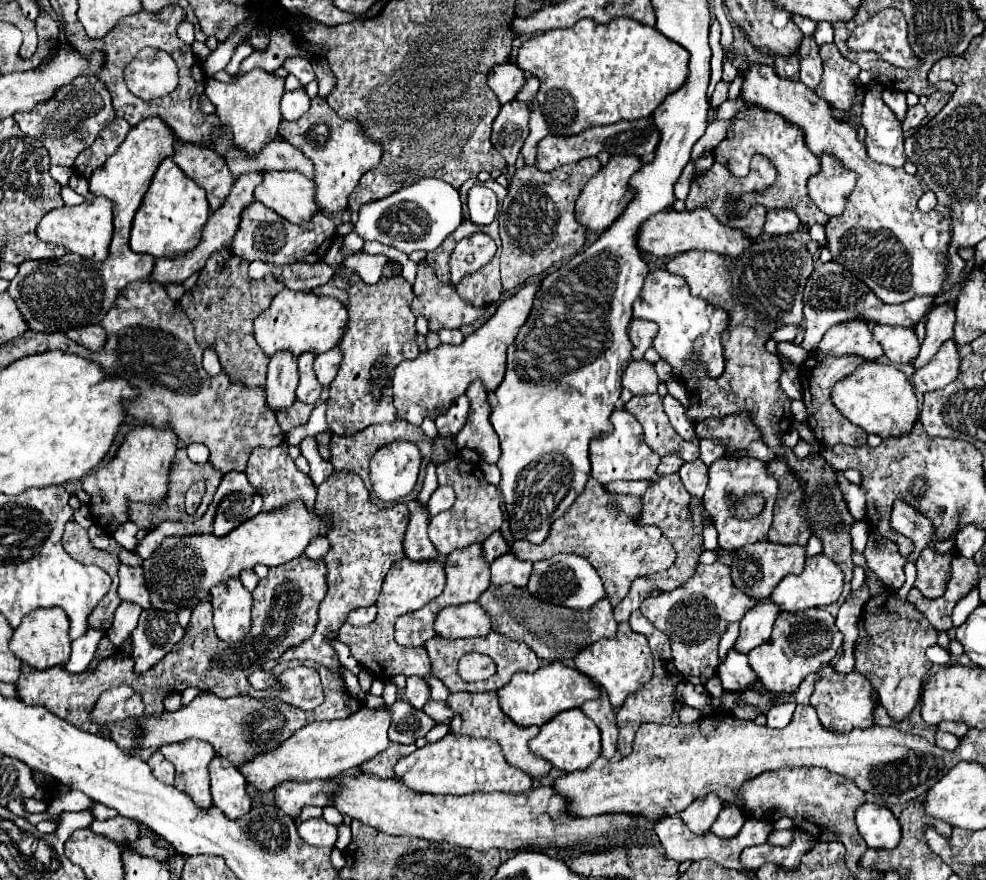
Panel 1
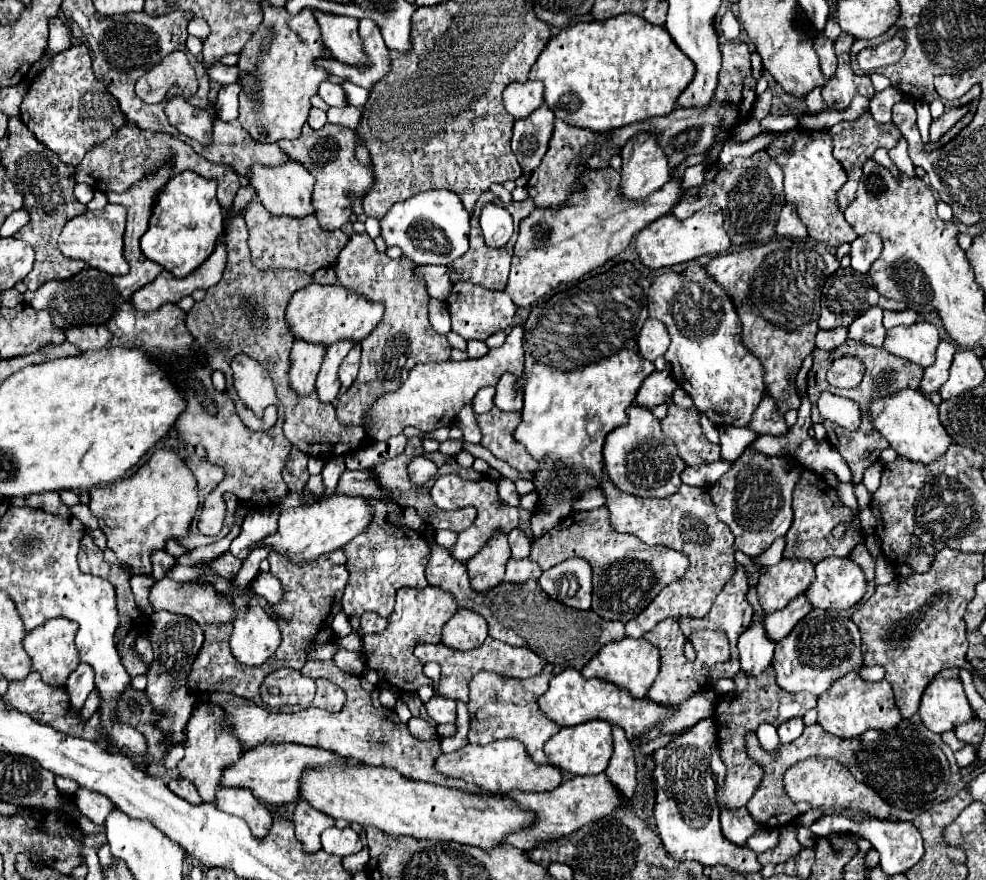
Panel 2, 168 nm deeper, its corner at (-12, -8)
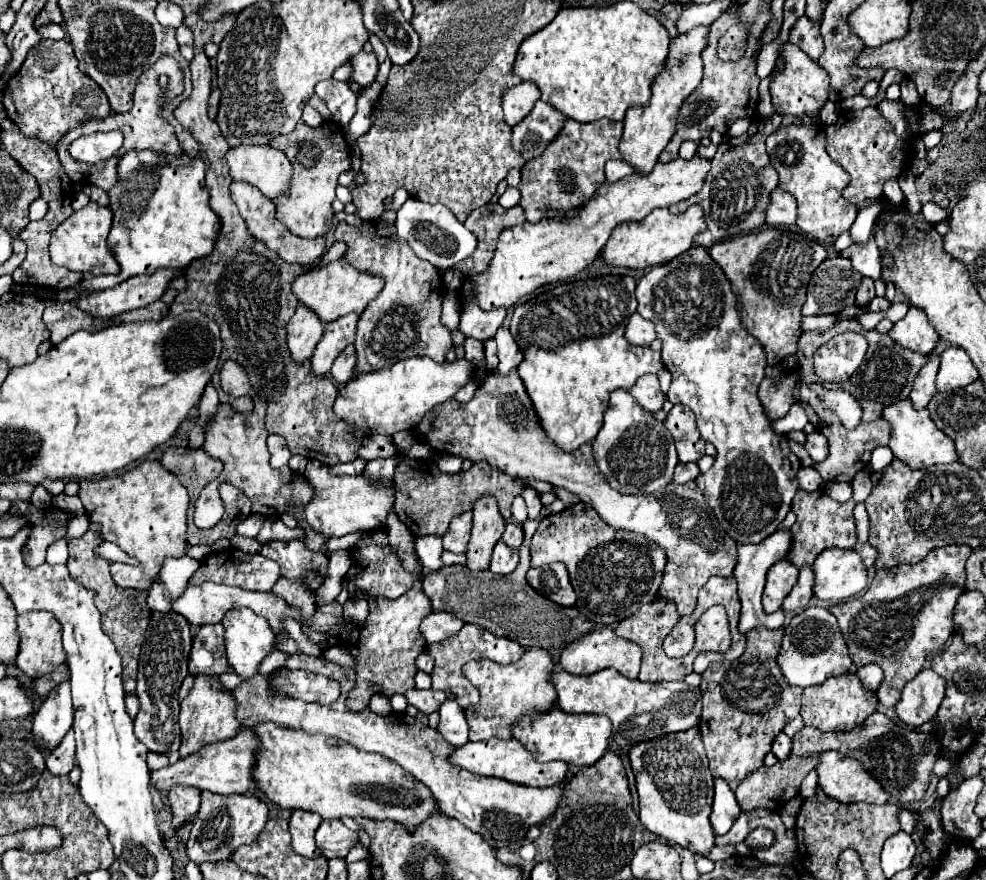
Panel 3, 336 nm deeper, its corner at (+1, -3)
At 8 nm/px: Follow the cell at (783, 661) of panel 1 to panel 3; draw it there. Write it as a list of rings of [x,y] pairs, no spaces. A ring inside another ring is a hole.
[[[810,606],[796,614],[788,626],[784,626],[784,640],[778,652],[778,668],[790,686],[808,688],[824,682],[828,676],[840,676],[852,668],[846,642],[838,628],[838,620],[826,608]]]

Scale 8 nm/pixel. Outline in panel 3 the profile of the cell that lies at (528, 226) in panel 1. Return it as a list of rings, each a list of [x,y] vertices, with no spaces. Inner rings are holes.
[[[692,158],[692,160],[672,160],[672,162],[658,162],[654,166],[654,172],[650,172],[648,176],[636,176],[636,174],[630,174],[630,176],[624,176],[622,180],[614,182],[614,184],[600,184],[596,194],[586,200],[580,210],[576,210],[574,216],[562,216],[562,218],[542,218],[540,222],[536,224],[530,224],[530,222],[524,222],[522,226],[514,226],[514,228],[506,228],[502,234],[500,234],[500,240],[498,240],[498,248],[494,252],[494,258],[490,262],[490,268],[486,272],[482,272],[480,276],[472,276],[466,280],[466,290],[476,294],[478,298],[478,304],[480,308],[484,310],[494,310],[494,308],[510,308],[514,306],[516,302],[520,302],[524,296],[528,296],[540,286],[545,284],[557,283],[565,281],[566,278],[582,272],[584,268],[588,268],[596,256],[602,252],[602,248],[606,246],[612,230],[618,226],[618,224],[624,224],[624,222],[638,222],[642,218],[646,218],[652,210],[656,208],[668,208],[680,200],[686,200],[690,198],[692,194],[696,194],[700,188],[702,188],[702,182],[704,182],[704,176],[708,174],[708,168],[710,168],[710,162],[708,160],[702,160],[702,158]]]

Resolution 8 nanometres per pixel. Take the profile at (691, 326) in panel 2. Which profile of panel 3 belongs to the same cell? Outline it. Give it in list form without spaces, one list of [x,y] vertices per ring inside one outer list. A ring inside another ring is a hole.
[[[692,246],[678,258],[646,272],[636,286],[636,298],[638,314],[656,324],[658,338],[662,340],[662,362],[672,374],[666,398],[674,405],[688,406],[696,414],[700,434],[718,450],[714,466],[700,474],[698,480],[704,498],[732,540],[738,544],[758,544],[776,532],[778,524],[790,512],[792,498],[798,490],[796,472],[800,468],[800,460],[790,452],[786,436],[772,432],[770,420],[764,418],[764,410],[756,396],[766,368],[764,350],[758,340],[742,328],[736,312],[736,296],[732,294],[724,272],[710,260],[708,250],[702,246]]]

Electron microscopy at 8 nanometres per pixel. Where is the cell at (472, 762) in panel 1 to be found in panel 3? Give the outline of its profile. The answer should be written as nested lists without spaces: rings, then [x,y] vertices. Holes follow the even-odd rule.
[[[492,738],[492,740],[484,740],[484,742],[466,742],[464,746],[458,746],[448,756],[448,762],[456,768],[464,768],[464,770],[478,774],[478,776],[494,776],[494,778],[504,778],[508,782],[526,784],[526,786],[540,786],[540,788],[562,782],[566,778],[566,772],[568,772],[568,764],[564,764],[564,762],[540,764],[522,746],[522,742],[500,740],[500,738]]]

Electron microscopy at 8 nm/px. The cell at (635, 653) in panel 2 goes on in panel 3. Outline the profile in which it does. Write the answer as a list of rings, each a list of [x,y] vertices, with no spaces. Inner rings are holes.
[[[602,628],[602,630],[594,630],[594,632],[586,634],[584,638],[566,646],[560,656],[560,666],[570,674],[594,674],[604,668],[614,668],[632,680],[632,678],[638,678],[640,660],[642,660],[642,650],[638,644],[616,636],[616,632],[612,628]]]

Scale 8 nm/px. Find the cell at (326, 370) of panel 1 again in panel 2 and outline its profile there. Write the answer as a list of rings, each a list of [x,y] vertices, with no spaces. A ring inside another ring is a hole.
[[[355,345],[349,351],[349,355],[343,359],[343,363],[339,367],[339,379],[341,379],[343,387],[351,387],[353,379],[357,377],[357,373],[359,373],[359,357],[361,357],[361,347]]]

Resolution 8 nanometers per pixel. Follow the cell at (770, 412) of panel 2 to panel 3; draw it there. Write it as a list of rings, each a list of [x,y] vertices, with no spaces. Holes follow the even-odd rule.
[[[788,372],[778,386],[772,380],[764,378],[758,388],[758,398],[764,408],[764,414],[770,420],[778,420],[786,416],[790,406],[798,400],[798,388],[800,388],[798,372],[792,372],[792,374]]]

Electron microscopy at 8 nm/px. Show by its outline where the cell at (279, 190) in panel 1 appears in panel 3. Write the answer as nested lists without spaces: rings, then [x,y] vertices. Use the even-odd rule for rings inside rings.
[[[240,144],[228,150],[226,160],[234,182],[248,182],[270,200],[288,194],[292,182],[292,164],[284,152],[272,146]]]

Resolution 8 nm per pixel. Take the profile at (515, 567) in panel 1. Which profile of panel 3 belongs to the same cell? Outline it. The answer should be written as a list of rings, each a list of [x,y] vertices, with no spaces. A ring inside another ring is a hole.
[[[498,542],[494,546],[492,562],[490,562],[490,572],[494,574],[510,574],[518,566],[518,550],[510,550],[504,542]]]

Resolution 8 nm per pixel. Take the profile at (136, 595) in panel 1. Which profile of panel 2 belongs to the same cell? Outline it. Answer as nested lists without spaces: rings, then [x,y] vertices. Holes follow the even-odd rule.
[[[161,579],[155,581],[153,589],[151,589],[151,605],[155,611],[171,611],[175,615],[185,615],[191,617],[193,621],[197,621],[201,627],[205,625],[221,625],[221,623],[231,623],[235,617],[235,607],[231,599],[225,599],[219,591],[215,591],[213,585],[193,585],[193,583],[183,583],[183,581],[173,581],[173,579]]]

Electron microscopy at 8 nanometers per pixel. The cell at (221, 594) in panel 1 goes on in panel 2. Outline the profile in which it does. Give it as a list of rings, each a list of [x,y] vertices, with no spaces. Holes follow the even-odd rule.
[[[233,597],[237,617],[231,633],[231,653],[243,665],[263,665],[281,645],[279,625],[259,607],[257,597]]]

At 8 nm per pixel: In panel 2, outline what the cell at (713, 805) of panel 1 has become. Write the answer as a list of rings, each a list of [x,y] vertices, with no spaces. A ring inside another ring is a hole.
[[[773,667],[765,669],[761,677],[749,677],[745,673],[737,673],[733,677],[735,689],[727,695],[721,695],[715,707],[715,721],[717,721],[717,737],[719,737],[719,753],[721,761],[727,767],[727,777],[725,777],[725,787],[717,791],[717,803],[719,807],[729,807],[729,809],[739,809],[745,807],[745,803],[753,797],[757,785],[761,783],[763,771],[761,765],[757,765],[747,753],[745,753],[745,733],[757,731],[761,723],[769,723],[773,727],[779,727],[787,719],[793,717],[803,717],[809,709],[817,707],[817,695],[813,693],[787,693],[783,691],[777,681]]]

